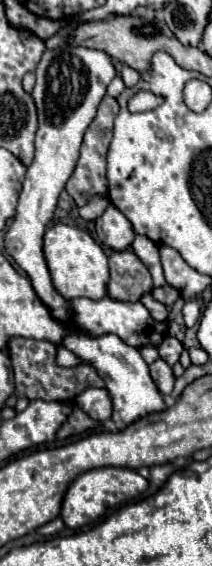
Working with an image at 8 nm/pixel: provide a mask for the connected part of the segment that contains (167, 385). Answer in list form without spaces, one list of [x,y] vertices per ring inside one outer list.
[[[158,358],[154,364],[150,364],[150,374],[152,374],[152,378],[162,394],[170,394],[174,390],[172,368],[162,358]]]

